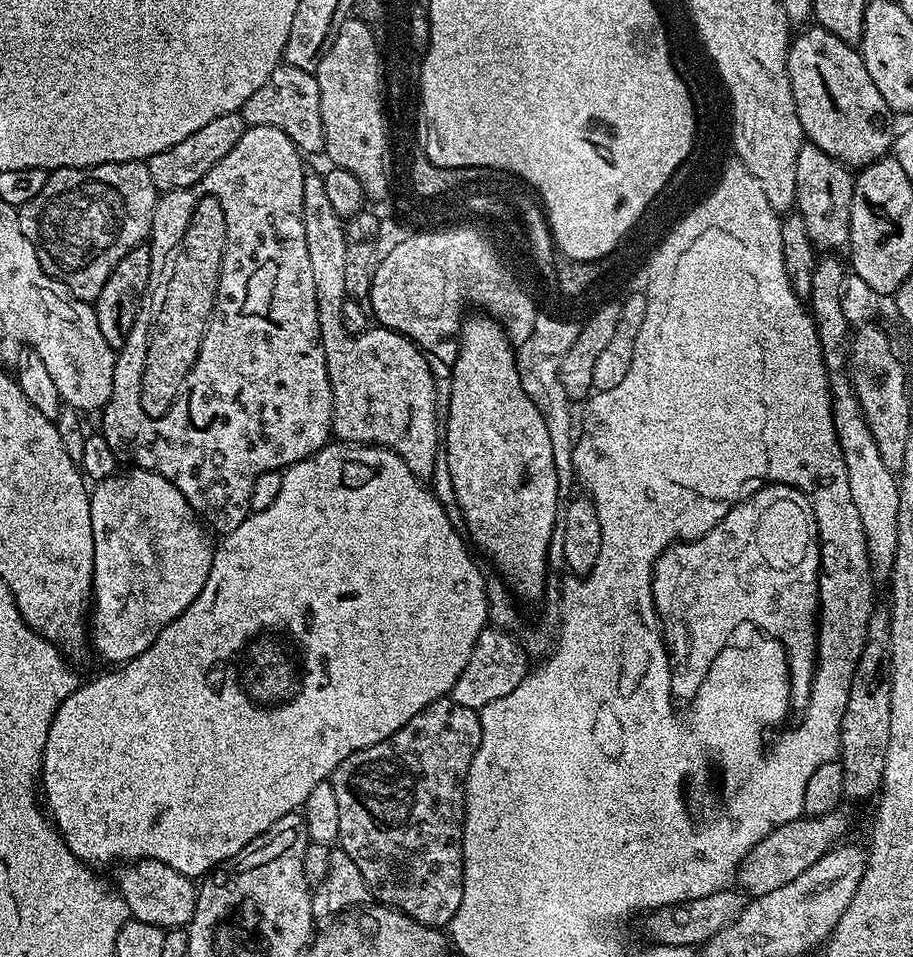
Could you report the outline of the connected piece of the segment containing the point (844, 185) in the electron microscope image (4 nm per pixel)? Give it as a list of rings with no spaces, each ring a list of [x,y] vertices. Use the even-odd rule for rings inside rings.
[[[810,142],[801,143],[794,166],[794,178],[796,179],[796,203],[795,211],[799,212],[800,218],[806,228],[806,234],[813,249],[823,251],[828,254],[839,253],[847,249],[848,239],[850,238],[850,202],[852,201],[852,181],[853,173],[845,165],[839,164],[838,161]]]

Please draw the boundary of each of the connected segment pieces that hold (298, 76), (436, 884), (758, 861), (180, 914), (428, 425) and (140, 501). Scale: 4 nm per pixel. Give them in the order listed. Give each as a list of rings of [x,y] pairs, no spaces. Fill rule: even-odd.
[[[283,62],[254,90],[250,98],[240,108],[239,113],[244,118],[245,125],[269,124],[282,134],[286,134],[295,142],[301,153],[323,153],[324,131],[322,130],[322,98],[318,90],[315,75],[306,70],[298,70],[298,66],[290,66]]]
[[[450,698],[432,700],[422,711],[414,714],[397,732],[390,734],[374,746],[366,746],[357,752],[351,752],[332,772],[330,783],[334,790],[334,799],[338,801],[338,847],[347,856],[354,858],[354,866],[362,870],[371,895],[376,896],[381,905],[405,912],[412,920],[430,928],[439,929],[440,924],[451,925],[454,914],[462,902],[464,889],[464,780],[470,770],[470,762],[480,745],[480,713],[470,706],[458,706]]]
[[[843,810],[786,822],[770,830],[770,834],[766,834],[766,838],[762,838],[758,846],[751,848],[746,858],[742,858],[740,867],[736,869],[735,883],[752,898],[770,894],[770,890],[779,890],[786,886],[786,882],[794,882],[794,878],[798,878],[802,870],[810,870],[814,862],[837,847],[845,839],[843,836],[847,832],[848,816]]]
[[[142,859],[124,865],[117,876],[115,889],[123,898],[129,915],[138,921],[158,925],[165,930],[187,927],[196,909],[197,887],[195,881],[168,863],[158,859]]]
[[[332,298],[318,299],[318,322],[320,323],[320,341],[324,347],[324,357],[326,358],[326,370],[328,371],[328,381],[332,383],[332,436],[337,441],[346,444],[379,444],[381,448],[389,448],[394,454],[406,462],[406,466],[418,478],[431,477],[435,466],[435,454],[438,451],[438,420],[436,424],[436,384],[437,377],[432,374],[433,365],[429,357],[425,355],[409,340],[407,337],[400,335],[386,327],[372,326],[363,332],[355,334],[348,332],[343,328],[343,318],[341,316],[341,305],[334,302]]]
[[[138,467],[131,471],[117,471],[115,476],[99,481],[90,492],[90,526],[94,534],[90,644],[112,666],[123,666],[142,654],[165,626],[198,598],[202,586],[206,586],[214,551],[213,537],[176,485],[157,472]]]

